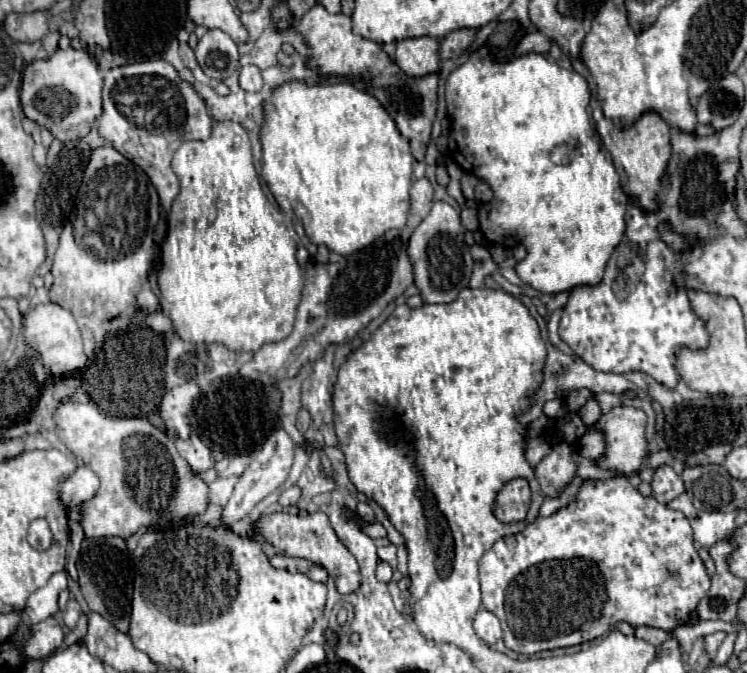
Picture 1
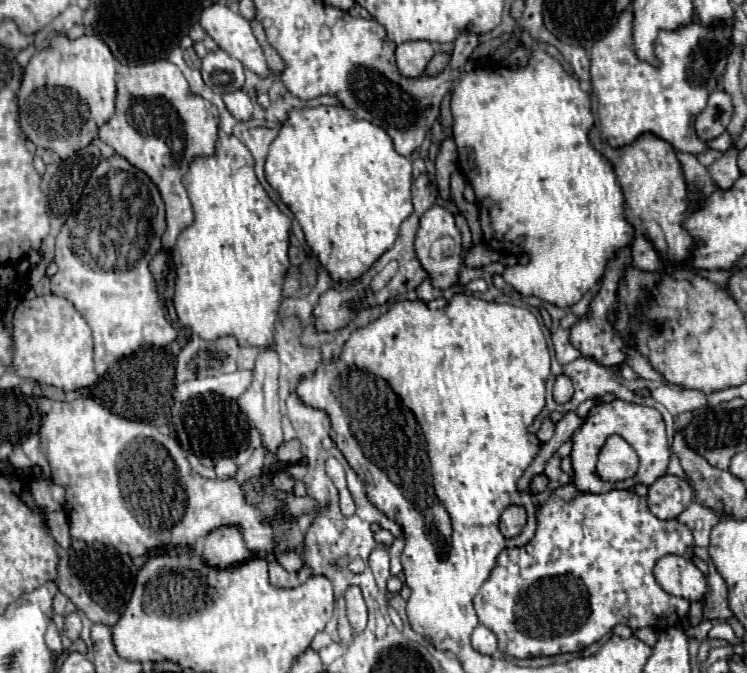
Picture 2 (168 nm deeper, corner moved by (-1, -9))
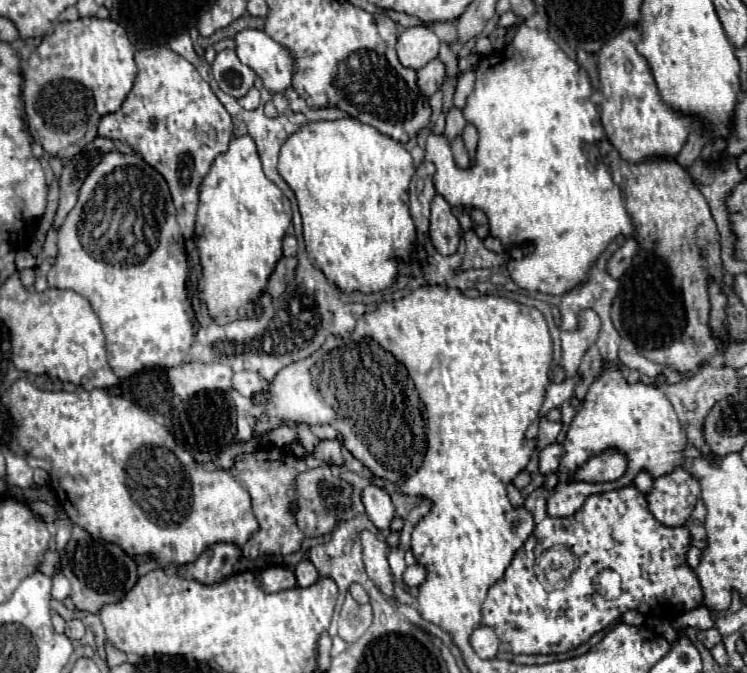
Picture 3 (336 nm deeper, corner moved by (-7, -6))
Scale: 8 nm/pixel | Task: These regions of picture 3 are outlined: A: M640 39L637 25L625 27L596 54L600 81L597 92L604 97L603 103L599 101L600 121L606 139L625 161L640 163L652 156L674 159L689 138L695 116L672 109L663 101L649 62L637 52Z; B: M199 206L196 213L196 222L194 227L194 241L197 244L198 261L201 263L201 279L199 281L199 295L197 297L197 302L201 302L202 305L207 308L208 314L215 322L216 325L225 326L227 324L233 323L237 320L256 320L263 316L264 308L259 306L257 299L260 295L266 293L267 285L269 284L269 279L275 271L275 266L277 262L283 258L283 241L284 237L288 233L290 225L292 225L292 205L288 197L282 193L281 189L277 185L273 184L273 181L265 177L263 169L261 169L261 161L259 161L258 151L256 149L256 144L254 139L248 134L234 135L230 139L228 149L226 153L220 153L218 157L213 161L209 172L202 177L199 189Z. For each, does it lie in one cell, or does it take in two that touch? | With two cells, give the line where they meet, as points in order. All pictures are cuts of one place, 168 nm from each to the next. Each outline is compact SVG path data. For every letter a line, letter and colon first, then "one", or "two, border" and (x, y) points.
A: one
B: one

